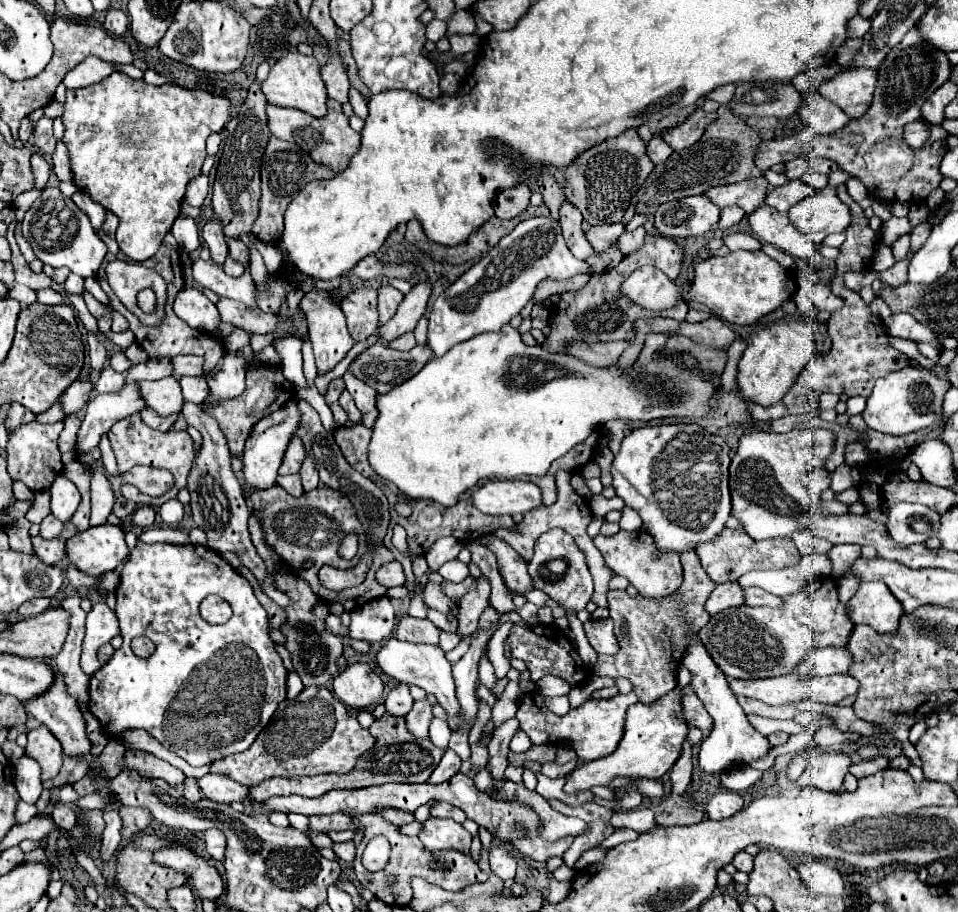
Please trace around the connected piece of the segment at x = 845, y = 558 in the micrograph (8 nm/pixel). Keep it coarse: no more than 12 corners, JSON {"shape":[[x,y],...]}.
{"shape":[[835,544],[831,574],[845,576],[861,556],[859,544]]}

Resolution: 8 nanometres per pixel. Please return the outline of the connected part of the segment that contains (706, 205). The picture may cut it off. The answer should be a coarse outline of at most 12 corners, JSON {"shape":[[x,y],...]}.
{"shape":[[705,196],[661,204],[655,228],[671,240],[701,236],[719,212]]}

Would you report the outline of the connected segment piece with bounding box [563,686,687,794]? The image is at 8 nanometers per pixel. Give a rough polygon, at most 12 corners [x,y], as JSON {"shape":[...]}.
{"shape":[[683,688],[627,710],[619,748],[567,774],[565,794],[661,778],[681,754]]}

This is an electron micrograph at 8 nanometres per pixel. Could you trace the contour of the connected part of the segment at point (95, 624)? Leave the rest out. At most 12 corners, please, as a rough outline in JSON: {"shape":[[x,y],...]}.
{"shape":[[105,600],[87,614],[81,670],[101,668],[97,650],[117,634],[115,612]]}

